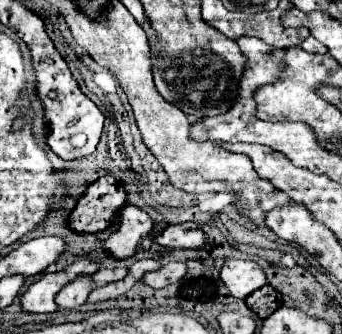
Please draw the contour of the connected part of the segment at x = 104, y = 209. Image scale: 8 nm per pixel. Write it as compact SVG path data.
M112 175L94 181L78 199L68 223L74 231L96 233L112 225L120 209L126 205L126 189Z

